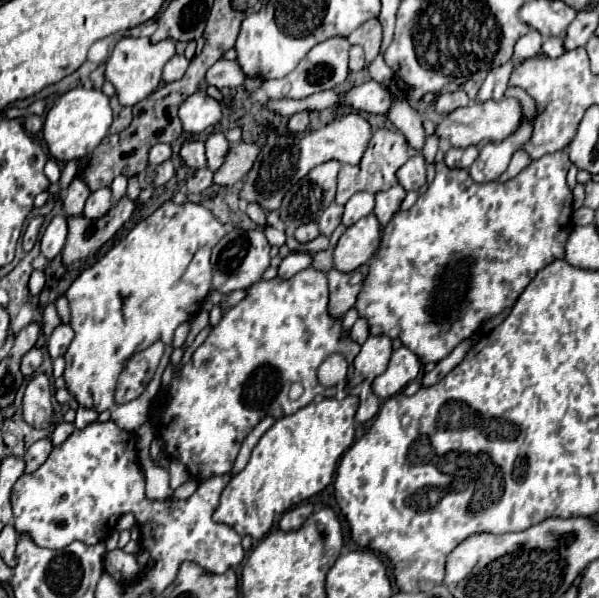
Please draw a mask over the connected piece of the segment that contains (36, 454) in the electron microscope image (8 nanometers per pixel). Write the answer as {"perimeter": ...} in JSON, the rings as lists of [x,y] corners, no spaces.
{"perimeter":[[[49,438],[39,440],[33,446],[29,446],[27,452],[25,452],[25,456],[23,456],[23,460],[25,460],[25,474],[35,472],[47,460],[47,456],[51,454],[51,450],[53,450],[53,446],[51,446]]]}

